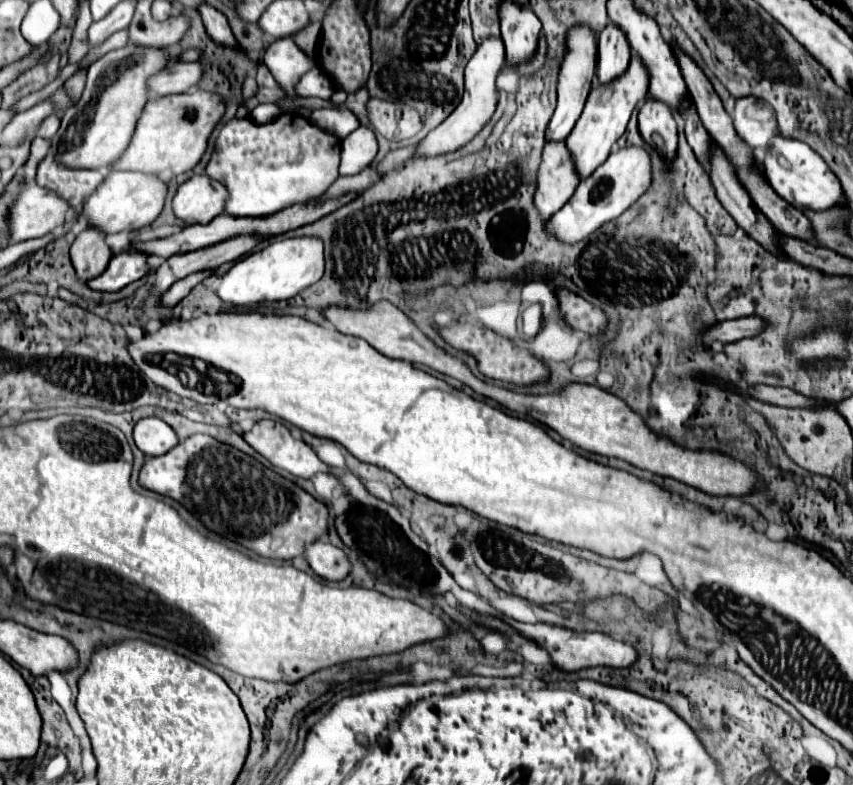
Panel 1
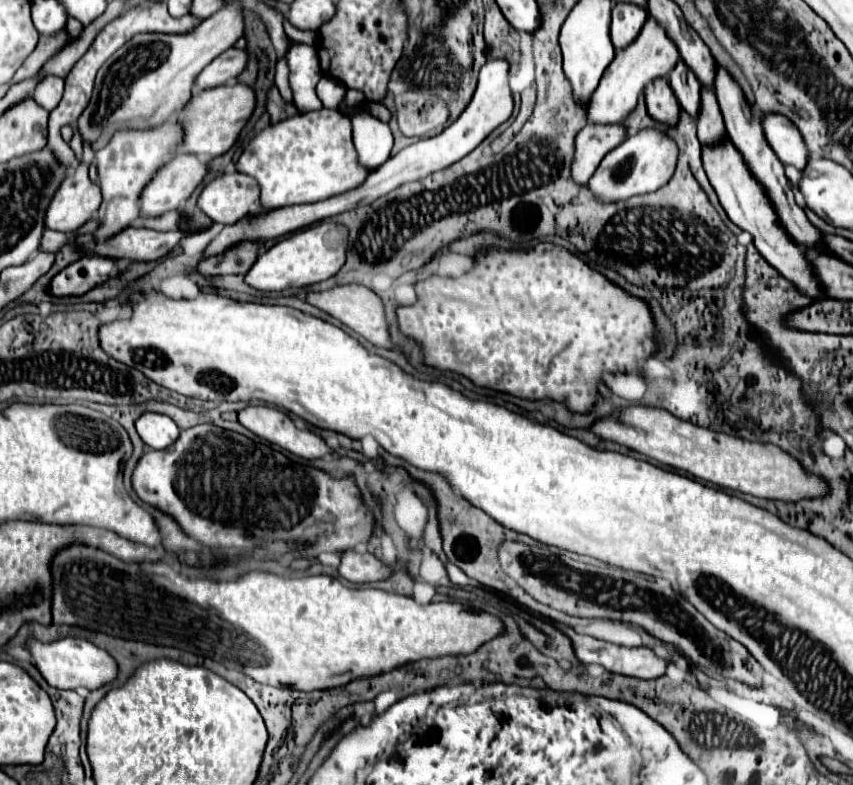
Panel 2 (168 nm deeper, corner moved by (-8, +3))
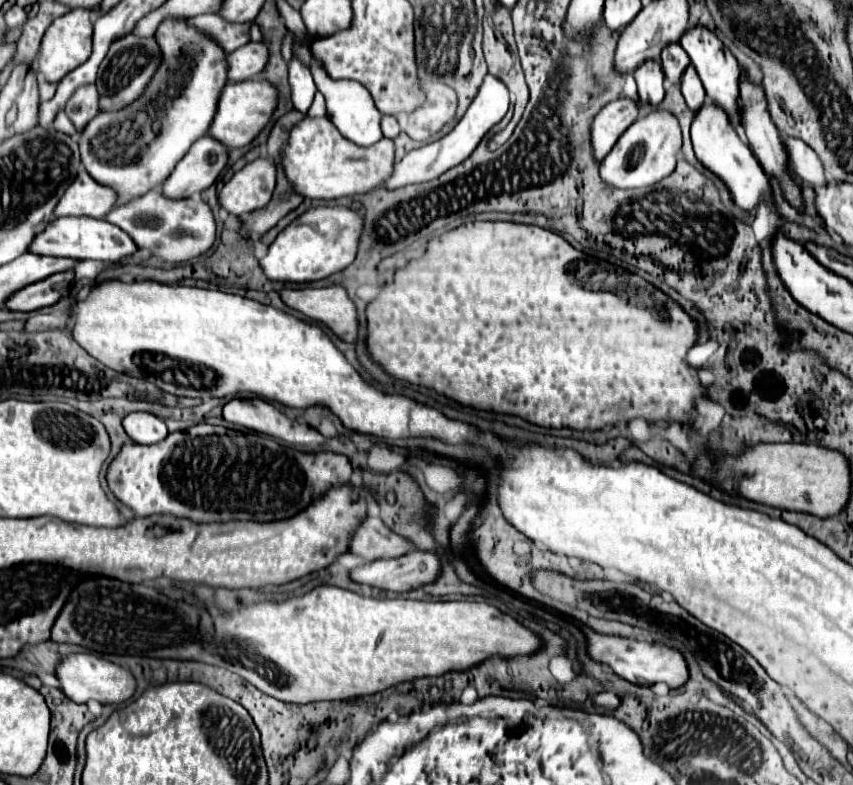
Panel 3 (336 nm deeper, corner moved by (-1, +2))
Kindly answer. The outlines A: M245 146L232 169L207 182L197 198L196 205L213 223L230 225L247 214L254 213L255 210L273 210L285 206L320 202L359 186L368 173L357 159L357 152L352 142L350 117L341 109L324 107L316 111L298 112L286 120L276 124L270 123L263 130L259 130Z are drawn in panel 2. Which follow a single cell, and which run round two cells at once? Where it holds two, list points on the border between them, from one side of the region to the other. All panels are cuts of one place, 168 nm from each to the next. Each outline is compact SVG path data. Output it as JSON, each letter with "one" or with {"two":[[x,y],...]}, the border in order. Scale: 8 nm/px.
{"A":{"two":[[231,169],[249,175],[256,181],[259,190],[257,195],[257,206],[259,208]]}}

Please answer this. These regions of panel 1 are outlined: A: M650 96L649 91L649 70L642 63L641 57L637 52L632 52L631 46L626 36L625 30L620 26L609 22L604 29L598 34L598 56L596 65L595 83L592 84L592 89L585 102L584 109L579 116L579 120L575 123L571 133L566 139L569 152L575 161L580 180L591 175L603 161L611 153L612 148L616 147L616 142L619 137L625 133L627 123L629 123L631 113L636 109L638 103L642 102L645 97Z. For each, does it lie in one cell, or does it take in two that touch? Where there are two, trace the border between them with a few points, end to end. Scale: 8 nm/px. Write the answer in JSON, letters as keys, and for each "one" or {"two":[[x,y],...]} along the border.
{"A":{"two":[[631,51],[629,53],[628,65],[618,76],[606,82],[595,82]]}}

